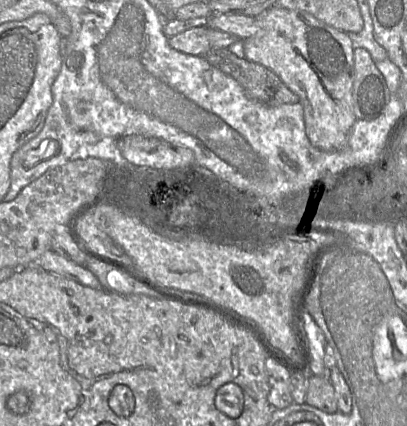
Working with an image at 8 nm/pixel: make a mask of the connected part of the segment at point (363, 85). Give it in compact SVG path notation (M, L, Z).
M355 48L352 100L356 119L376 118L390 97L386 81L369 52L364 48Z

